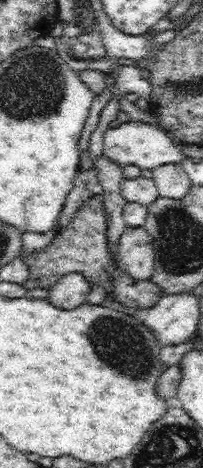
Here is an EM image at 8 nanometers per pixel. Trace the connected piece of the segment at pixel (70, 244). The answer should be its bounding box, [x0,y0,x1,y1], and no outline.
[24,194,163,309]

